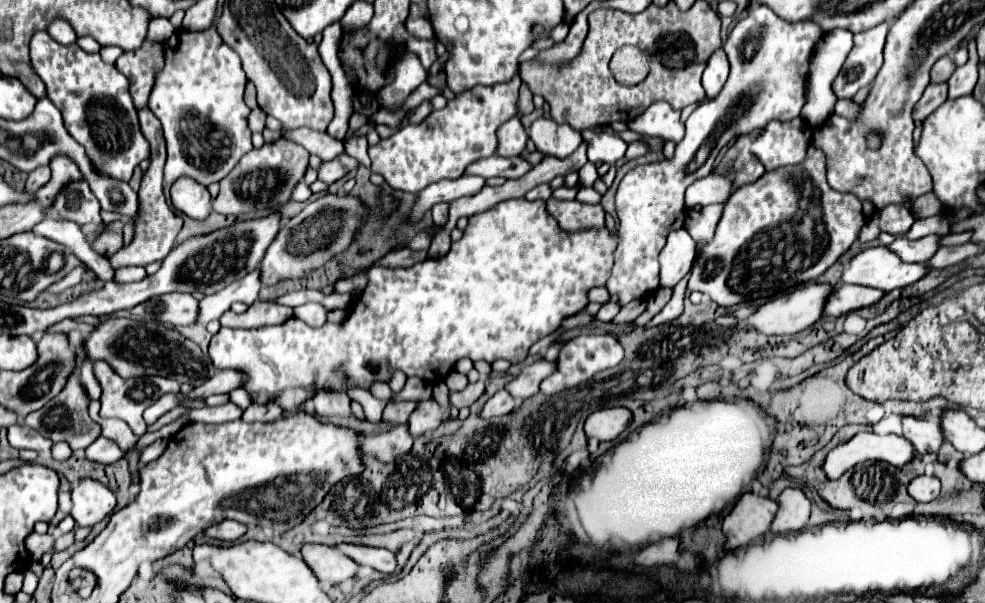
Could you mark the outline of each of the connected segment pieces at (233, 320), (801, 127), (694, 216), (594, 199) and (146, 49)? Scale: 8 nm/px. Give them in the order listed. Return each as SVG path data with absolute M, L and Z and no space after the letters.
M256 301L242 315L226 311L220 317L220 323L222 323L222 327L244 327L244 329L252 329L252 327L286 323L290 317L294 317L292 307L284 307L284 305L278 305L278 303L272 303L272 301Z
M796 117L792 121L774 119L752 143L750 153L764 165L766 171L776 171L780 167L806 161L810 137L812 129L802 117Z
M724 203L708 205L708 207L702 207L702 211L688 211L686 213L688 217L686 217L684 229L688 229L688 233L698 243L698 247L700 247L700 243L708 241L714 235L714 229L722 217L722 211L724 211Z
M582 187L580 191L578 191L578 195L576 195L576 199L580 201L580 203L600 203L600 193L594 189L594 187Z
M144 41L140 49L124 53L116 61L116 69L120 69L130 81L130 95L134 99L136 109L148 105L148 97L156 81L156 71L162 67L162 45L154 41Z

